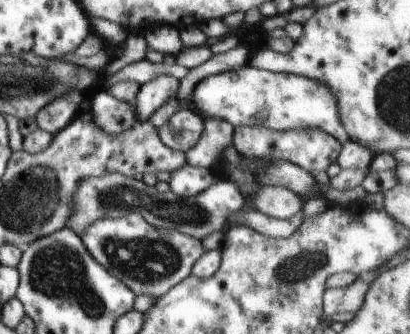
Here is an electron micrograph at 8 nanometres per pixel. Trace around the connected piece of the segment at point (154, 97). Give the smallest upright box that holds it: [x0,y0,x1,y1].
[134,76,180,123]

